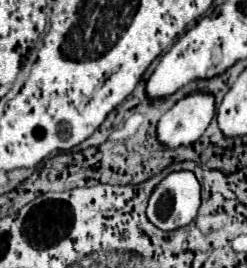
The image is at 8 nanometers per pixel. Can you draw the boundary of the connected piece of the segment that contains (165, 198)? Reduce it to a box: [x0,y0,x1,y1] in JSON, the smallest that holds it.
[146,172,200,230]

